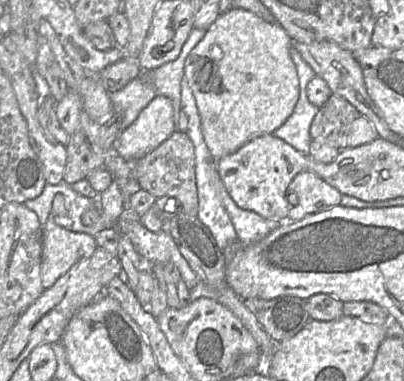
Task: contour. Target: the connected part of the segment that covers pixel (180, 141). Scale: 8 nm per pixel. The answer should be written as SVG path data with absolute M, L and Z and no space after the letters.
M176 129L171 136L151 152L135 161L135 178L138 186L154 197L174 197L183 206L184 213L198 216L199 200L195 174L195 147L187 132Z

